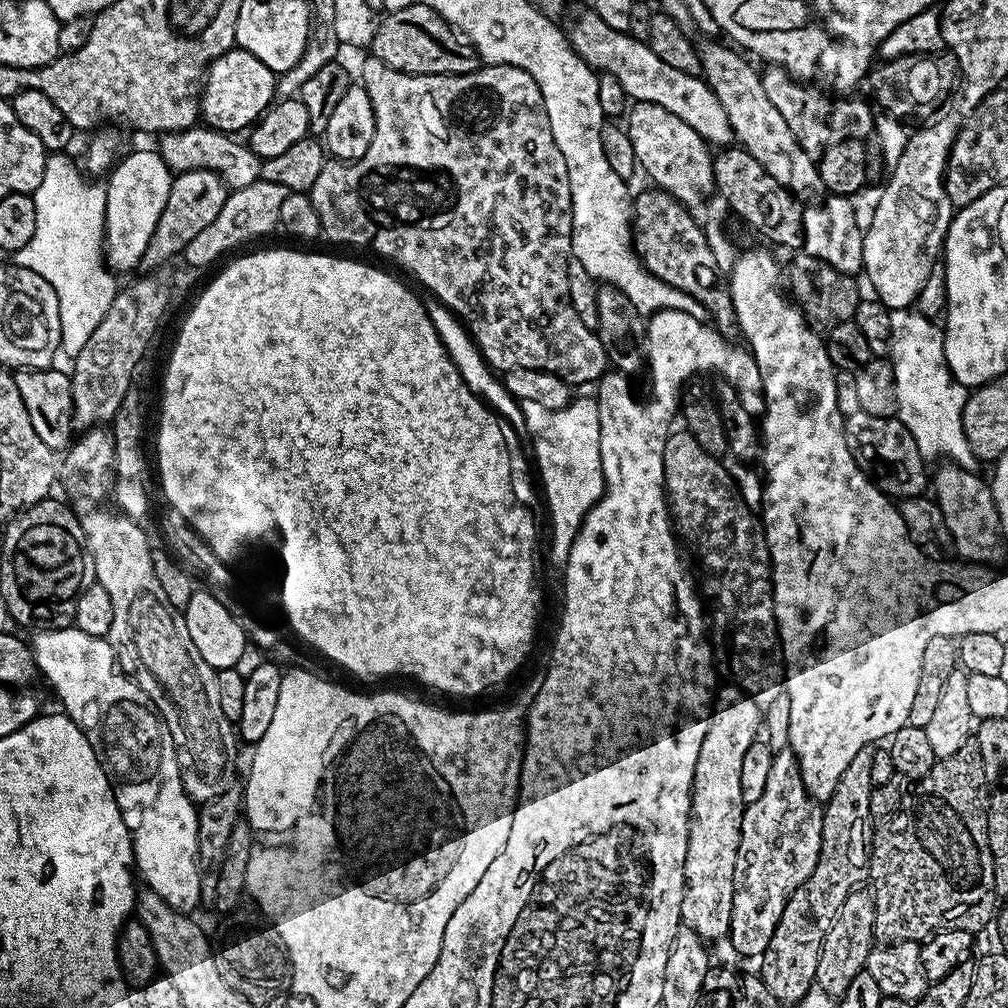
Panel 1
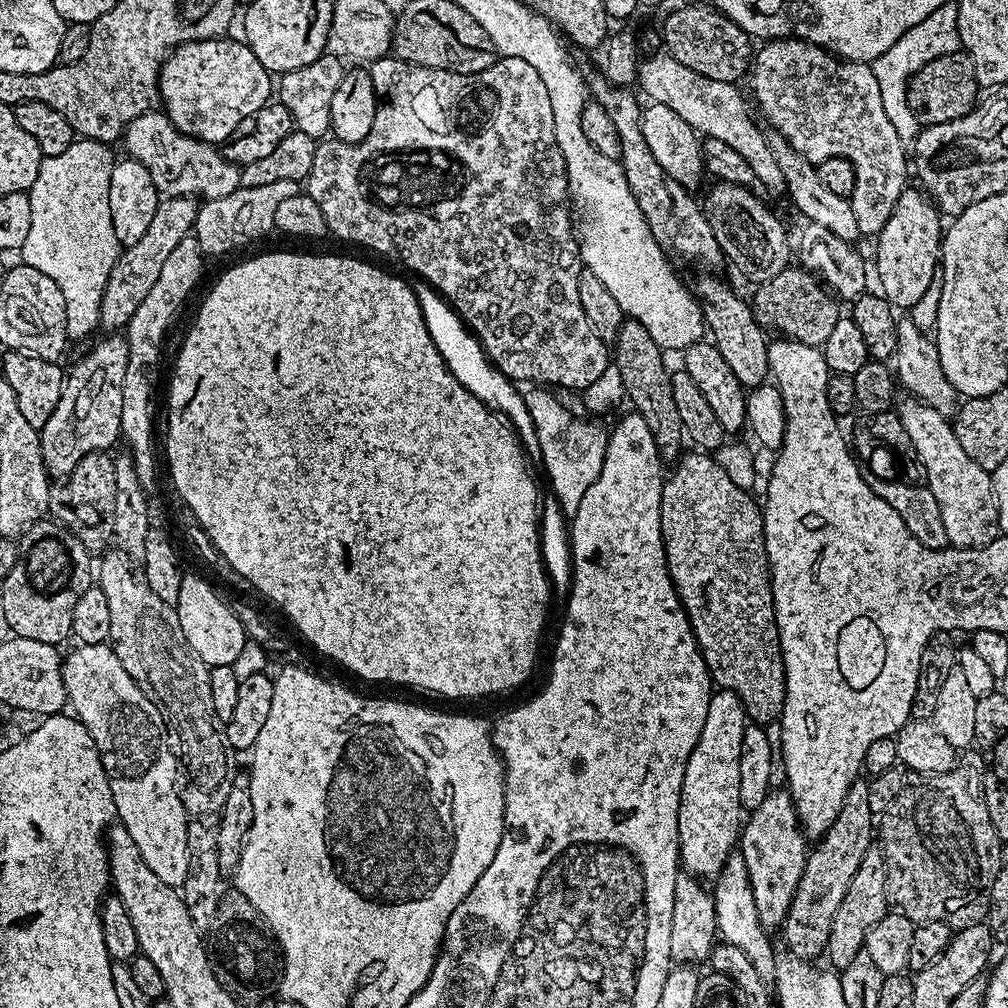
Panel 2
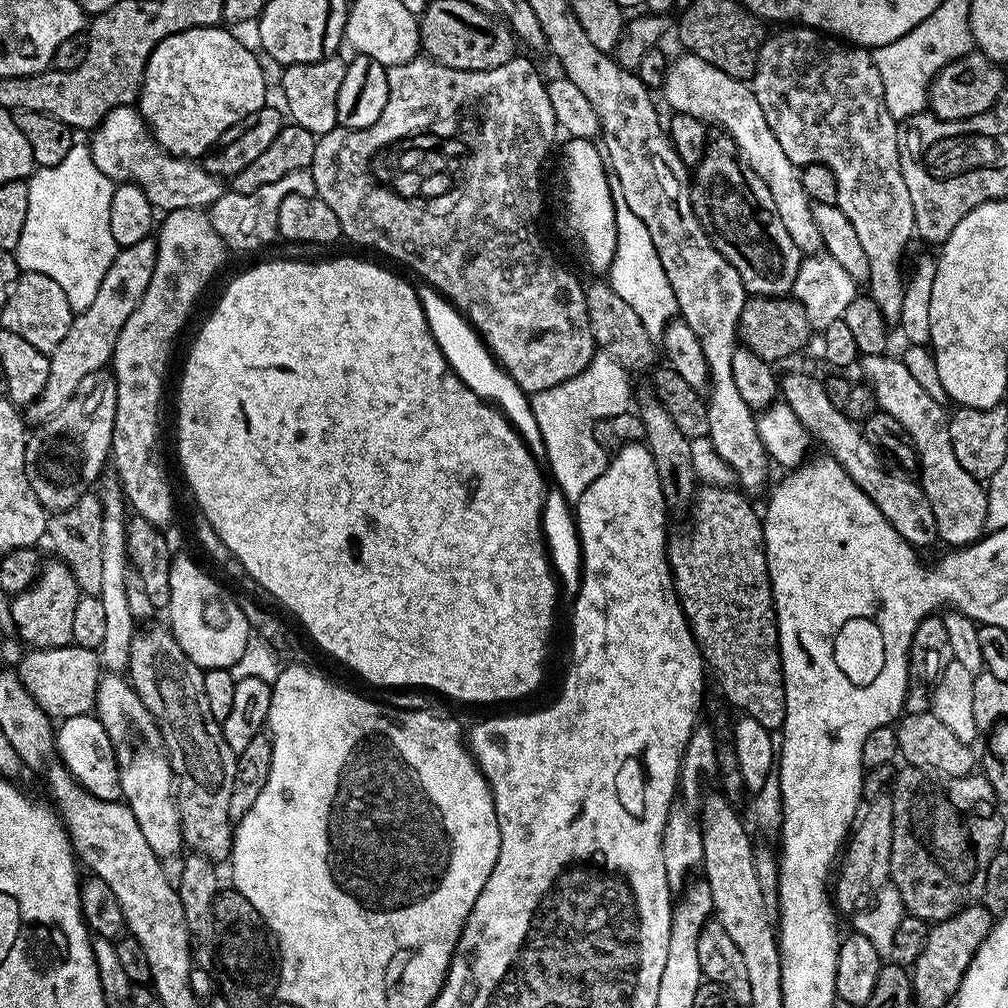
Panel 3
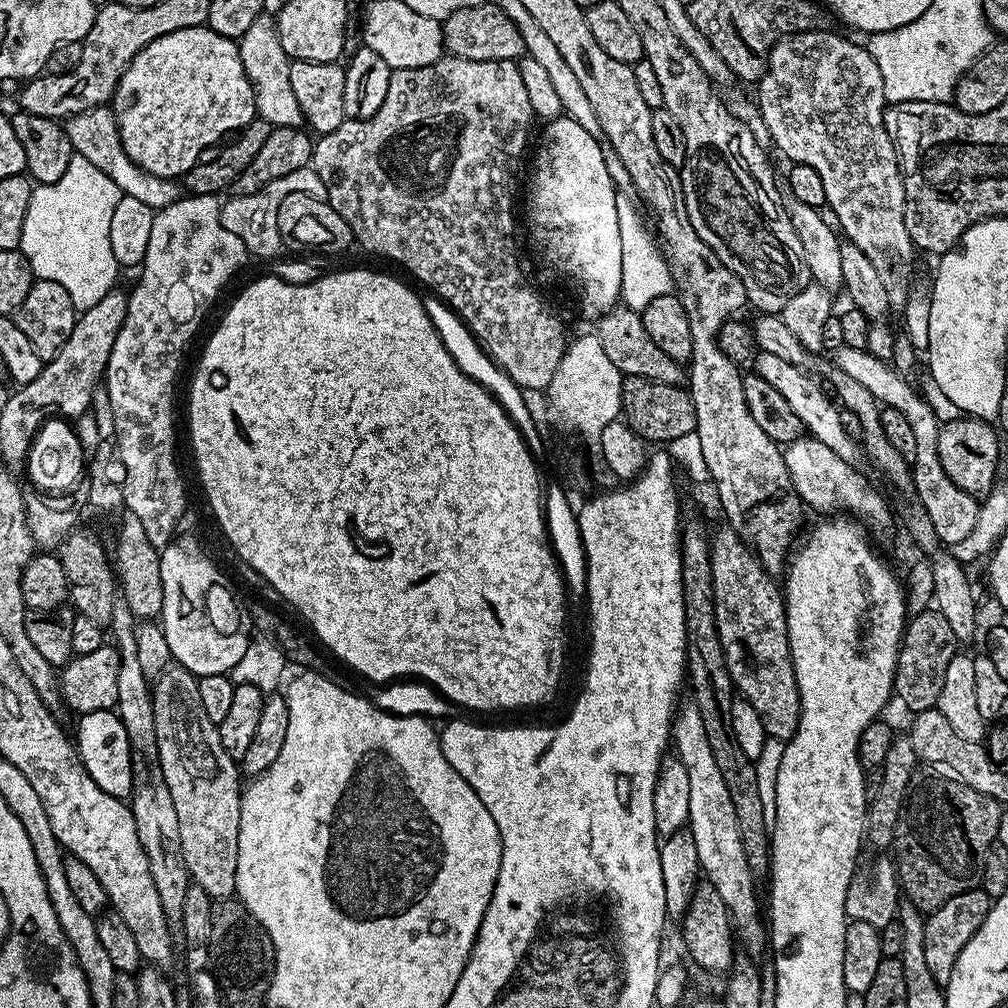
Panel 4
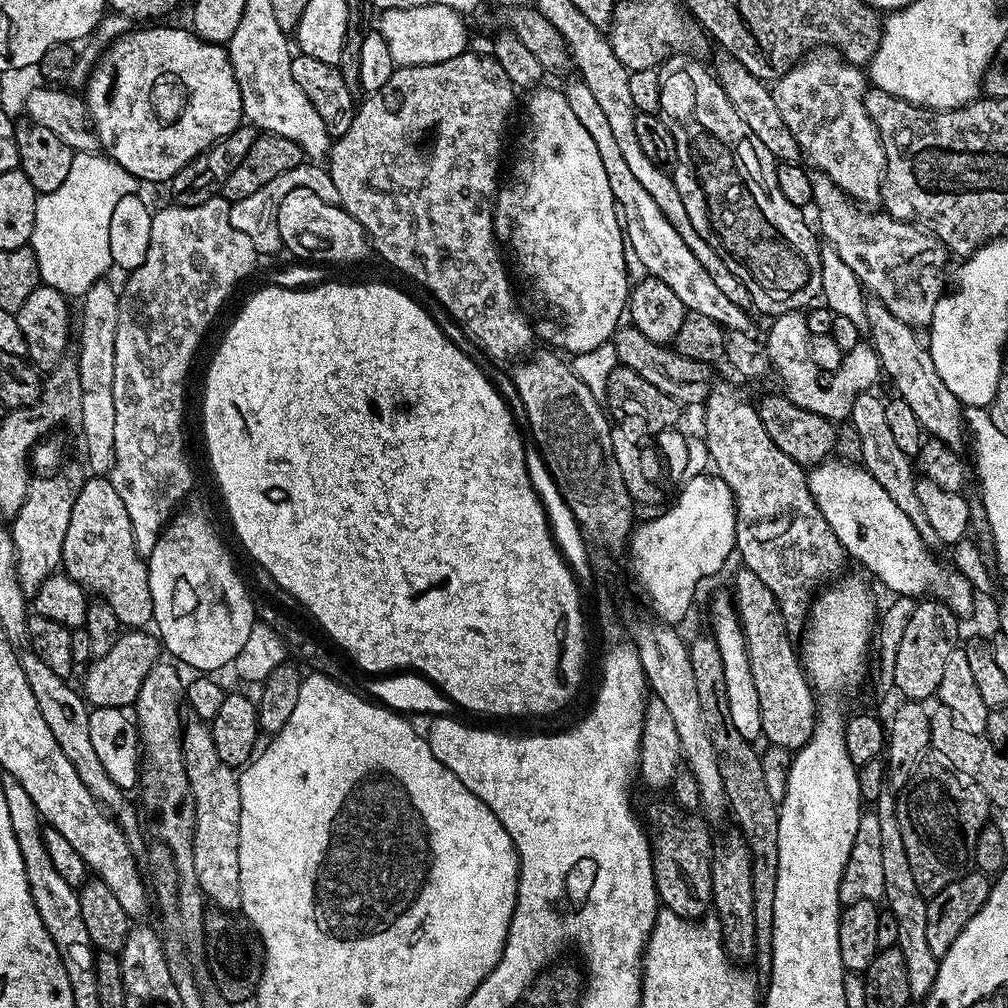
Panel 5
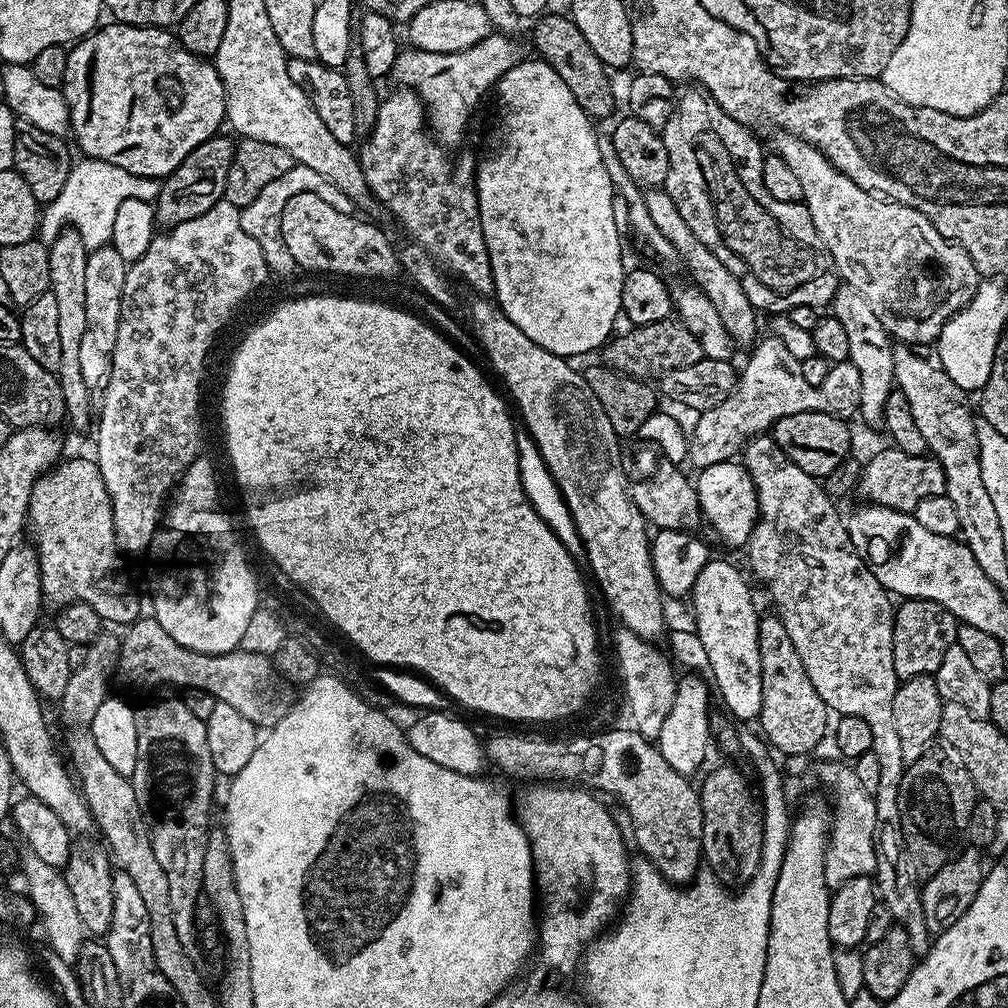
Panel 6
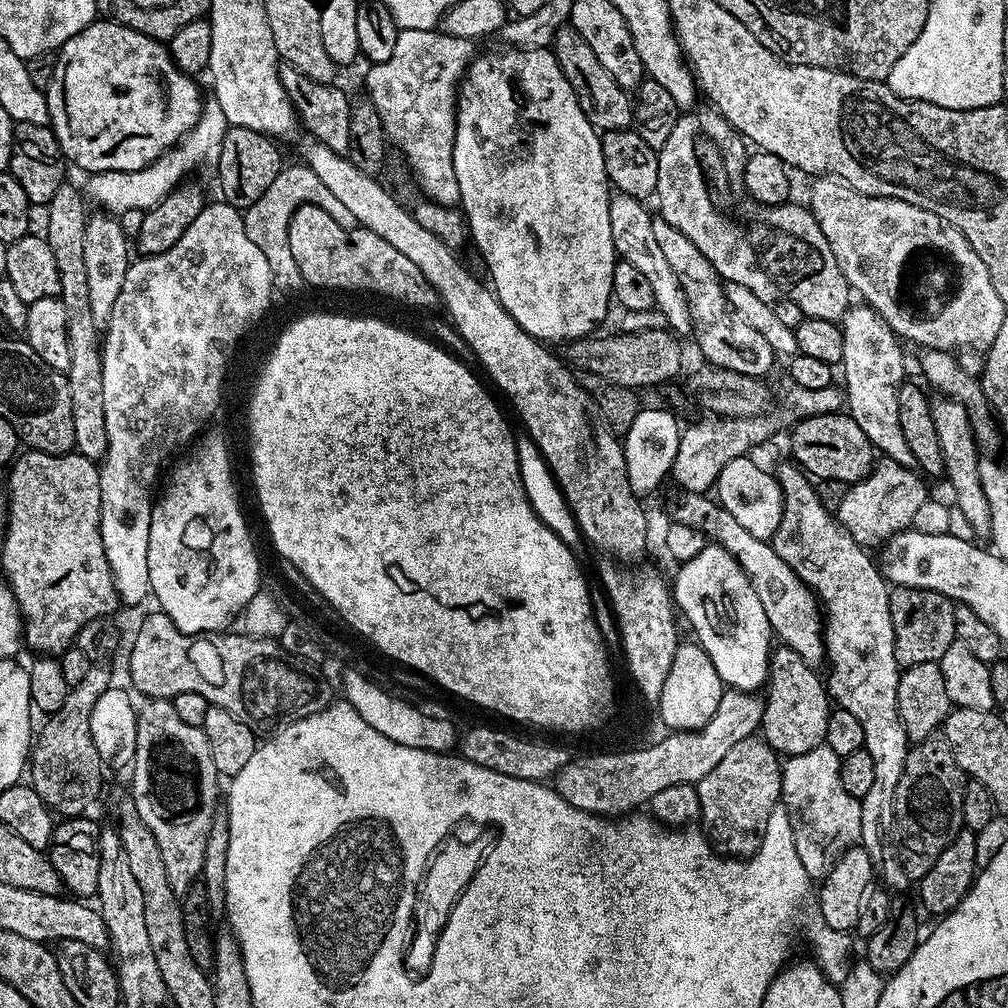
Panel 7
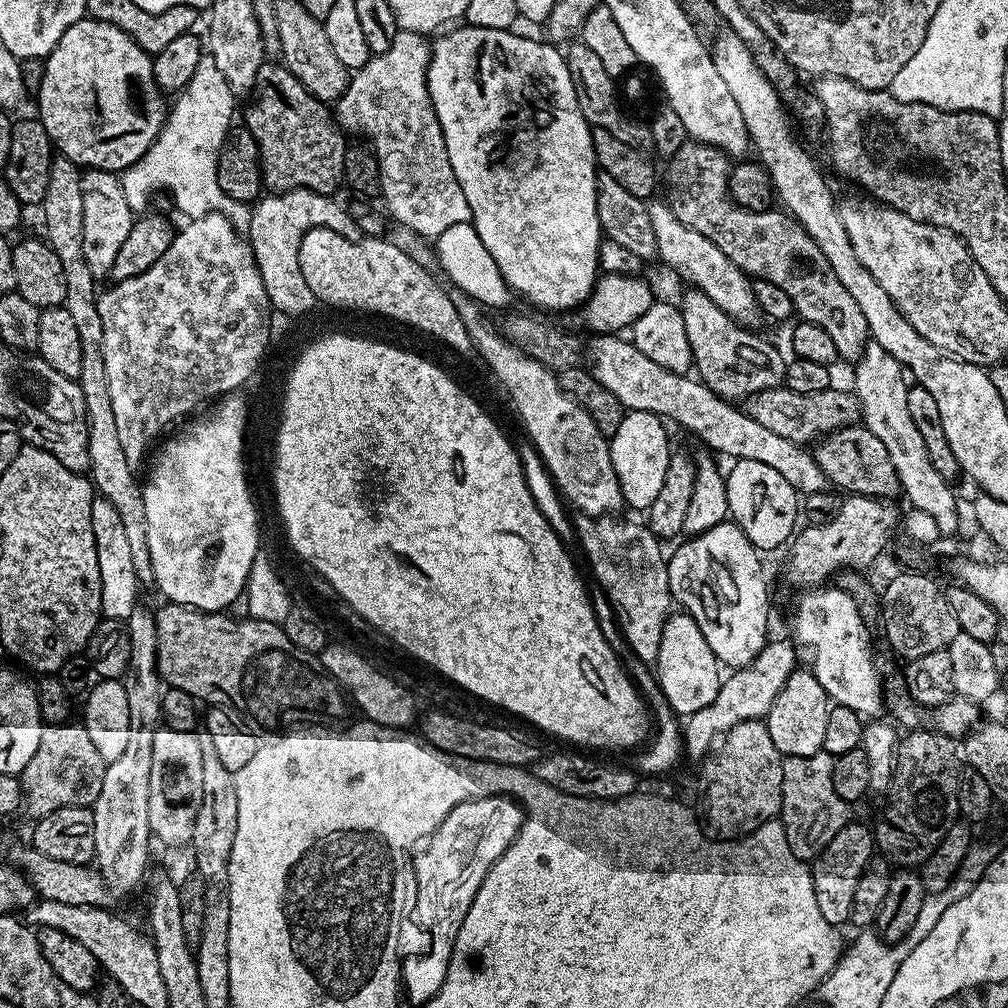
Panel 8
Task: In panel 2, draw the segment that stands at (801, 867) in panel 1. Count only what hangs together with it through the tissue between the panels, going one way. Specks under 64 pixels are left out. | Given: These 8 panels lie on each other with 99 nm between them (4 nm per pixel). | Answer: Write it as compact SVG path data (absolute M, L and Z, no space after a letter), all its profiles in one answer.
M786 790L776 791L769 791L765 800L757 808L751 809L749 816L752 817L743 821L738 841L738 854L744 859L756 913L765 930L779 929L783 925L790 910L792 895L802 878L806 859L806 837L800 819L796 817L792 795Z

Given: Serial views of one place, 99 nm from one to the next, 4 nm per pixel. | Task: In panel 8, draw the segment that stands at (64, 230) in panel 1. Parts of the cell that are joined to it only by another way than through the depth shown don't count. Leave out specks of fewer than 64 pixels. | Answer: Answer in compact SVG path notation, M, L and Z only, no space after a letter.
M204 55L202 62L198 62L198 70L194 70L194 78L190 78L188 85L175 97L176 105L173 108L171 105L162 130L150 146L150 150L146 150L146 154L142 154L142 158L138 158L134 166L119 173L120 185L126 194L128 205L134 210L147 209L148 199L155 192L160 192L165 188L172 195L177 210L184 215L184 218L199 218L211 212L221 212L237 230L247 229L250 219L249 205L245 201L230 198L224 193L222 186L218 186L218 154L222 150L222 142L226 138L228 129L234 124L232 111L236 108L235 99L237 100L237 97L226 82L222 70L218 70L211 55Z

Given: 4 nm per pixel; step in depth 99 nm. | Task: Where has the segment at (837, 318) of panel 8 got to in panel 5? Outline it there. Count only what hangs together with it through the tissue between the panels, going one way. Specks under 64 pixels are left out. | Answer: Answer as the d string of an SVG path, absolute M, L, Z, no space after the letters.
M684 54L669 56L662 65L664 73L660 81L661 102L659 115L664 123L667 124L670 134L676 143L676 167L671 173L671 178L678 186L678 194L682 194L682 203L686 205L686 214L690 214L690 226L694 226L694 230L698 230L698 234L702 234L704 241L716 251L718 258L722 258L722 262L730 270L730 274L734 274L734 278L738 278L738 282L748 294L749 301L754 305L754 308L756 304L758 311L769 312L769 317L775 318L781 316L783 312L807 309L813 303L811 300L817 299L822 290L821 241L818 239L814 228L814 233L812 233L811 226L804 221L805 213L801 209L795 208L790 202L786 202L782 190L778 190L769 177L768 180L764 177L763 168L768 171L768 174L775 173L778 167L776 156L770 150L766 150L766 146L762 143L762 138L758 138L758 134L754 134L754 130L750 130L750 126L746 126L746 122L742 122L742 118L738 118L738 110L734 110L730 98L726 98L726 90L722 90L722 86L715 75L709 69L707 72L696 60L699 59L689 58Z

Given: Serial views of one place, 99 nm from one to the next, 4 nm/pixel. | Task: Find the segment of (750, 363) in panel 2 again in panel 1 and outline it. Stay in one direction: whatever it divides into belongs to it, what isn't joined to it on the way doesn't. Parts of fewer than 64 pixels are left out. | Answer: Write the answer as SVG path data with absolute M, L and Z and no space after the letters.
M655 186L632 200L632 247L644 264L644 270L662 282L690 294L708 311L711 323L722 335L737 335L732 289L716 266L714 250L710 248L701 221L682 202Z

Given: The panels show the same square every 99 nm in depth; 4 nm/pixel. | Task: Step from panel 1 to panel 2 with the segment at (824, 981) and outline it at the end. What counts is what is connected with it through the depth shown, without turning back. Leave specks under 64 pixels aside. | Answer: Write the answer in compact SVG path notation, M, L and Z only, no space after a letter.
M873 846L866 850L854 878L850 878L850 886L846 886L846 895L842 897L842 906L838 906L838 914L834 914L830 922L826 960L833 965L829 965L836 970L842 970L848 966L863 949L866 934L883 916L888 915L889 911L884 853L879 847Z

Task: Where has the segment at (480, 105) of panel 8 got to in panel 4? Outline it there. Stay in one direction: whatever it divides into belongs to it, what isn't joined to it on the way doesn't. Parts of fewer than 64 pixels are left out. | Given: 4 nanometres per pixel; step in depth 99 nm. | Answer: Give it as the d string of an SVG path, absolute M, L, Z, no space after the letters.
M561 114L543 125L536 161L532 164L532 181L528 184L528 224L532 227L532 244L536 252L561 276L576 287L580 308L588 316L599 318L621 299L622 286L622 211L616 205L618 193L612 184L606 158L602 158L600 140L591 136L578 122Z

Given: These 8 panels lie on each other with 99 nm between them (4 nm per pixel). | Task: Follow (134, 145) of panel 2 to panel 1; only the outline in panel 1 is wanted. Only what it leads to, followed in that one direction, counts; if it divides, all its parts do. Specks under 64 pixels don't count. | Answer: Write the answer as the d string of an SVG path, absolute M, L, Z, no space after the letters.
M207 126L187 128L181 132L166 132L159 137L160 145L158 151L160 157L171 168L173 173L189 172L190 170L210 170L216 172L224 179L229 189L235 190L250 186L254 181L260 179L259 156L252 153L247 143L238 141L227 132L218 132Z

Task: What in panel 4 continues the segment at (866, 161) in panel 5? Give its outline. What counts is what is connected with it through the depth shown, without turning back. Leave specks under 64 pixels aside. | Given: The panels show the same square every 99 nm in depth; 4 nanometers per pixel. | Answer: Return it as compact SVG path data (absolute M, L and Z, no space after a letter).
M813 29L811 32L796 32L794 35L784 36L775 46L772 47L768 56L768 68L763 74L763 78L758 82L758 98L756 105L760 111L760 116L767 127L771 143L789 159L792 164L802 164L811 166L821 175L822 186L825 187L827 207L832 208L836 216L835 223L841 233L847 235L847 241L862 249L875 262L882 262L891 256L898 262L904 262L915 253L915 245L909 238L909 231L906 230L905 222L905 186L903 173L899 166L899 156L896 152L894 138L888 125L884 121L884 109L887 105L885 98L885 84L882 82L882 72L878 68L877 62L869 54L867 47L858 45L834 32L826 32L826 29Z

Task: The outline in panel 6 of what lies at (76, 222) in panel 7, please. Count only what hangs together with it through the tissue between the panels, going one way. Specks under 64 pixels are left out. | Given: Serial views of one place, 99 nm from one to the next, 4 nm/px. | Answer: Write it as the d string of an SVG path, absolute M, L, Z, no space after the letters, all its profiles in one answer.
M66 226L56 239L48 244L50 258L50 286L48 291L54 294L58 306L58 339L62 345L62 362L58 369L64 415L67 423L72 423L78 431L84 432L94 424L94 397L86 390L86 381L82 378L81 363L78 362L82 347L82 334L86 334L86 262L89 249L85 247L78 230Z

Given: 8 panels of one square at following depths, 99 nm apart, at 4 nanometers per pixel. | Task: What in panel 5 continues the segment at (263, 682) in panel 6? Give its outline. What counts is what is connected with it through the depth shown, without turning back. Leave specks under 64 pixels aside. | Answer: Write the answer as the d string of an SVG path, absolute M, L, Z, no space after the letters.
M148 630L125 631L118 638L118 642L114 642L114 646L110 649L109 653L104 656L95 657L94 662L87 665L86 671L88 673L84 676L82 695L92 708L119 708L124 710L129 706L135 705L146 674L150 674L150 670L158 663L162 656L162 645L159 639L151 631L149 632Z

